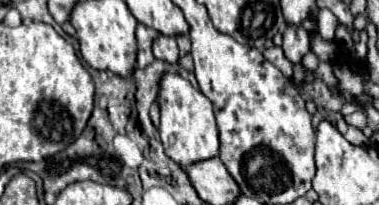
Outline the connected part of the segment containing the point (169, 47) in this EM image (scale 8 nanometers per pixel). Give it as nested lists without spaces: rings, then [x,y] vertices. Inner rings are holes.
[[[161,35],[159,39],[155,39],[153,43],[153,53],[157,59],[165,61],[165,63],[177,63],[179,61],[179,49],[173,37]]]

